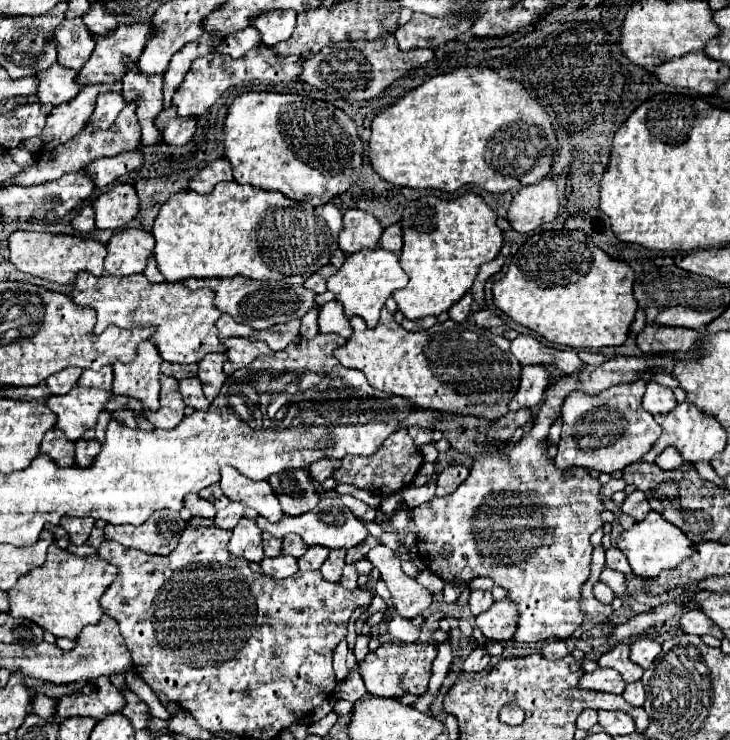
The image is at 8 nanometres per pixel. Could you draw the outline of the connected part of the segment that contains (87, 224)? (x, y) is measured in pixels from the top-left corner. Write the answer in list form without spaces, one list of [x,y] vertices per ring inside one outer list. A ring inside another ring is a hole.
[[[92,206],[82,208],[82,210],[74,216],[72,228],[74,228],[74,230],[80,230],[80,232],[90,232],[90,230],[94,230],[94,210],[92,210]]]

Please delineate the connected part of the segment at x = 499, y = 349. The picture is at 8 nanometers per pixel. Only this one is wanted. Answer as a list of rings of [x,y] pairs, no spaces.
[[[382,312],[380,324],[376,328],[366,328],[360,316],[350,318],[352,338],[346,340],[344,346],[334,350],[334,356],[340,364],[348,368],[362,370],[368,378],[368,384],[376,390],[404,396],[412,400],[418,408],[432,408],[450,414],[474,414],[484,418],[500,418],[508,412],[508,404],[520,384],[520,362],[510,352],[510,342],[504,336],[496,336],[486,328],[480,328],[474,320],[468,322],[438,322],[428,330],[408,332],[404,330],[392,314]]]

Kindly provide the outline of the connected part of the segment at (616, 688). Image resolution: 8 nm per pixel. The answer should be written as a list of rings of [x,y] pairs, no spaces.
[[[598,668],[590,674],[584,674],[580,680],[582,688],[588,690],[598,690],[598,692],[614,692],[614,694],[622,694],[626,682],[622,680],[622,676],[616,670],[610,668]]]

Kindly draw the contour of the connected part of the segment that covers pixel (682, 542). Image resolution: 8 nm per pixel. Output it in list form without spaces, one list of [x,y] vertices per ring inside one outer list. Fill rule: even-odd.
[[[654,510],[644,520],[636,522],[630,530],[618,536],[618,548],[628,558],[632,572],[642,578],[654,578],[662,570],[676,568],[692,556],[692,542],[686,538],[686,534],[680,532],[678,526],[670,524],[660,516],[660,512]]]

